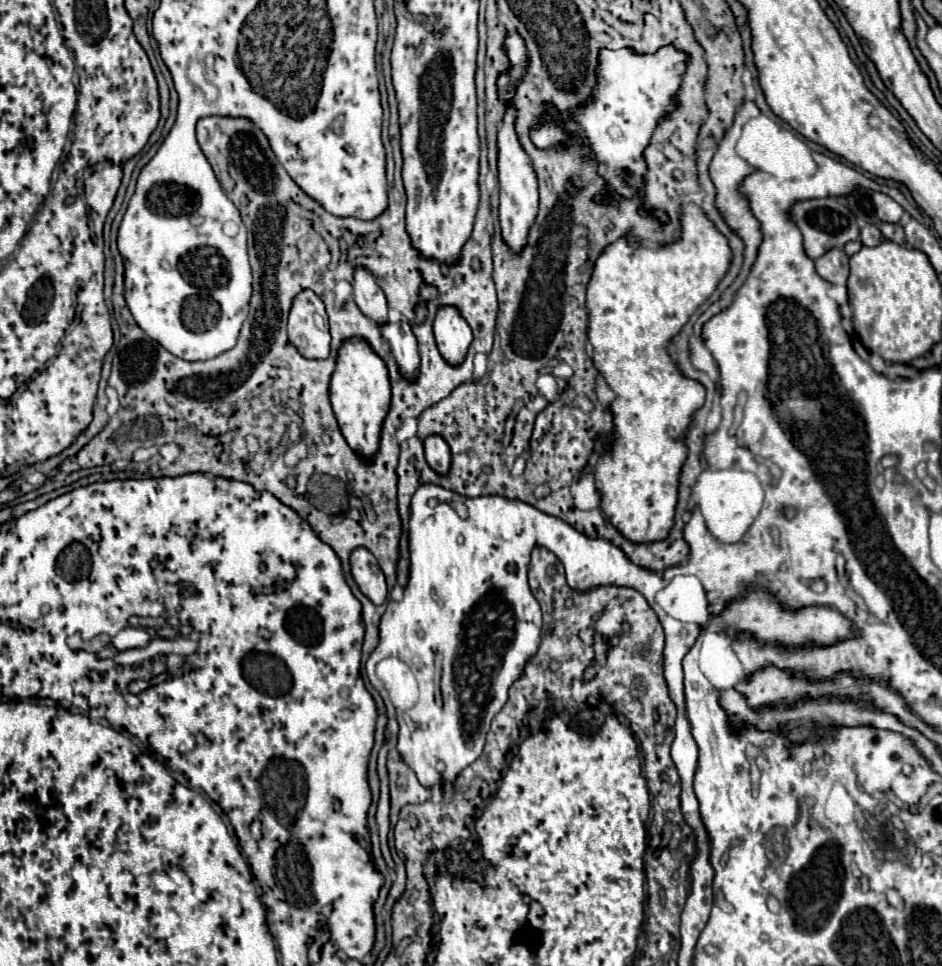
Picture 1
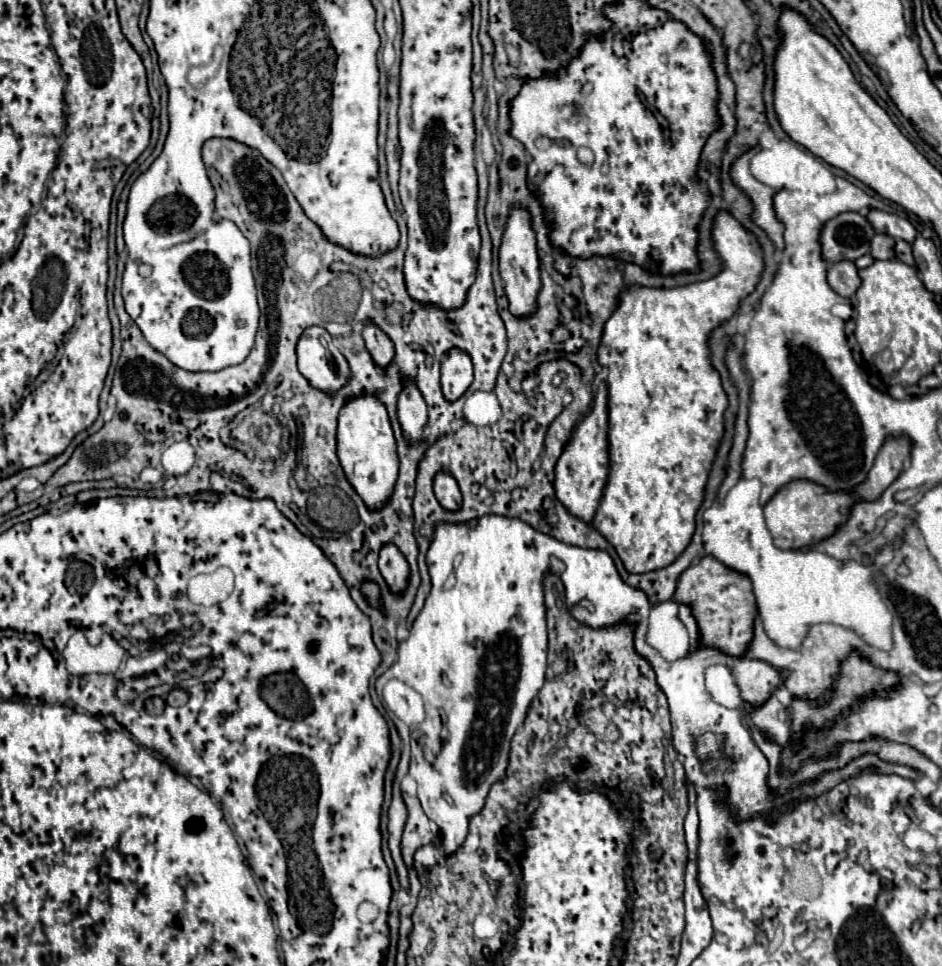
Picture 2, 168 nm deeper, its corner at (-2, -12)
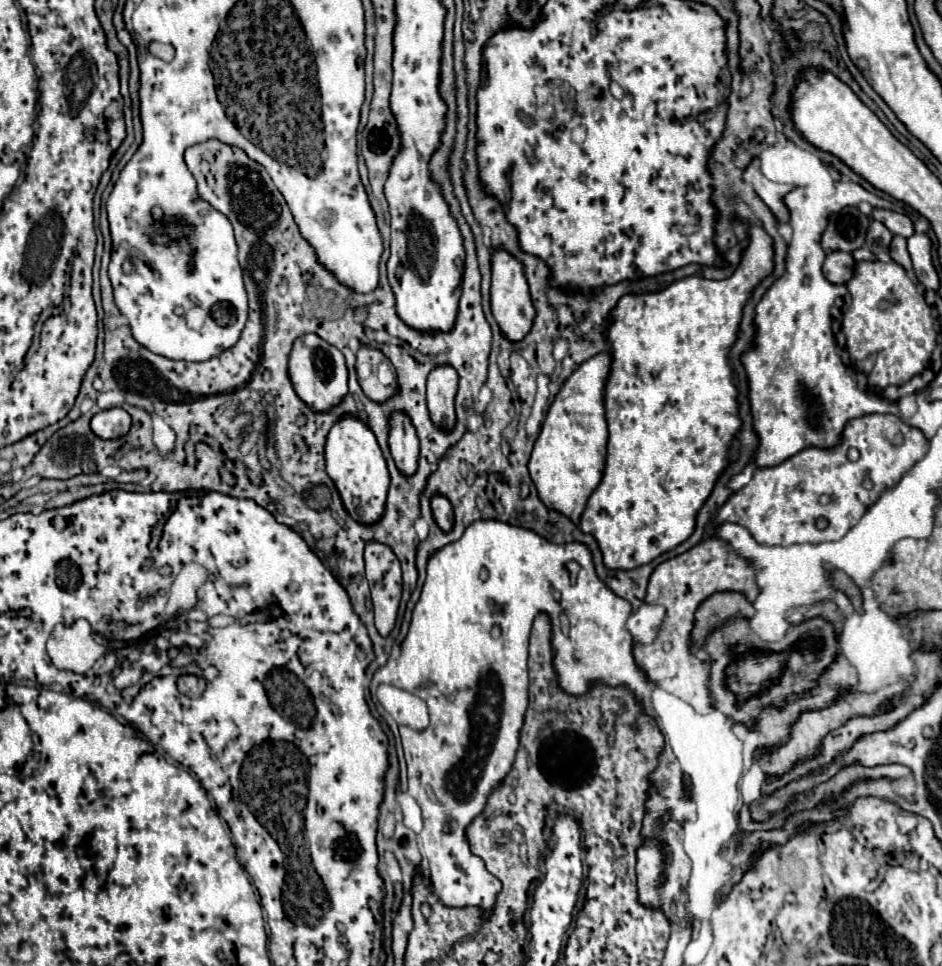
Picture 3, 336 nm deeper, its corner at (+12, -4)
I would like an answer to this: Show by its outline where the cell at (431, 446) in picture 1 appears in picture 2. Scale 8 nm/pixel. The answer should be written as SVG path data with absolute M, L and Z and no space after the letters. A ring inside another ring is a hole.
M437 472L433 480L433 490L439 504L447 510L459 510L461 506L461 492L457 480L449 472Z

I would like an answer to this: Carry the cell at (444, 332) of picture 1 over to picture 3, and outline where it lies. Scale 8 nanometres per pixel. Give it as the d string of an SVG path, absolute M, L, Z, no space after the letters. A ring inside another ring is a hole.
M451 366L435 368L427 378L427 410L433 424L445 432L453 430L455 424L455 394L457 394L457 372Z

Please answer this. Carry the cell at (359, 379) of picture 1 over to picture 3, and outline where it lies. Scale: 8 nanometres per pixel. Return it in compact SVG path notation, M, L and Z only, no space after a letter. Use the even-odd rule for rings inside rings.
M343 416L329 432L325 446L327 474L335 482L339 496L343 500L345 510L353 520L361 524L375 524L381 520L385 512L387 488L389 488L389 472L383 458L383 452L373 436L373 432L357 418Z

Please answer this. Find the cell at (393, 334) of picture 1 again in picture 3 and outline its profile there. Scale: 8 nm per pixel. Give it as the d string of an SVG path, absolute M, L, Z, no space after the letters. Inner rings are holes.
M395 412L391 418L389 448L401 474L413 476L419 460L419 440L415 436L415 428L411 420L401 412Z

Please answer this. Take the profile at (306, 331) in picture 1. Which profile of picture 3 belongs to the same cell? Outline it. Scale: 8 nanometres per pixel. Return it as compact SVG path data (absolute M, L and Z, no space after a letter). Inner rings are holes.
M305 334L295 340L291 356L289 356L289 376L297 396L313 410L313 412L329 412L329 408L341 404L347 392L347 366L345 356L321 340L317 334Z

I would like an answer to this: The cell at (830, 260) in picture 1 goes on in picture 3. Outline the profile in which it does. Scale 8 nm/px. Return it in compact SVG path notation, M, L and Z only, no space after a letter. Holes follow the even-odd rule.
M829 252L823 264L823 274L833 284L847 284L855 272L855 258L849 252Z

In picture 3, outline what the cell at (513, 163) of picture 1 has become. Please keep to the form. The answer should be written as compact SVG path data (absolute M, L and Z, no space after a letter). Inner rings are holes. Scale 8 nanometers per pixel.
M493 250L493 280L491 280L491 310L493 310L493 318L497 320L501 334L507 340L521 340L521 336L525 336L525 332L529 332L529 328L533 326L533 316L535 316L535 308L531 304L529 298L529 286L523 274L523 266L519 260L515 260L511 254L507 254L505 250Z

